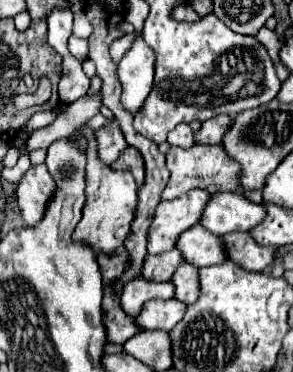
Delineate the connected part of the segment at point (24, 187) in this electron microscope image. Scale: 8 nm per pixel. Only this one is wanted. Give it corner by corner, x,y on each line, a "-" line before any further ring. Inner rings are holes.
46,164
32,166
24,174
24,178
18,184
16,198
26,226
36,226
44,218
48,202
54,198
56,192
58,186
50,176

